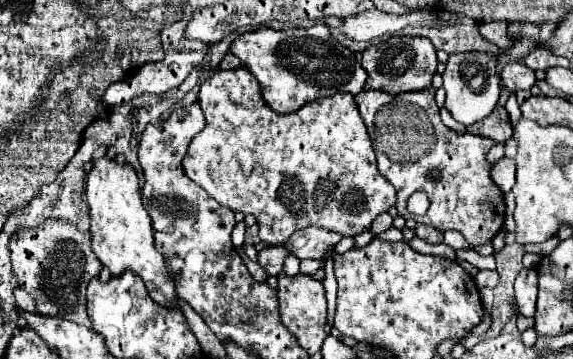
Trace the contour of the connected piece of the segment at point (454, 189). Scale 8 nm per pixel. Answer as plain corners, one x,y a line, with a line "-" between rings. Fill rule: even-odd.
426,88
426,92
406,92
406,96
386,96
386,92
362,90
354,100
372,138
378,170
396,188
396,208
400,216
430,224
440,232
456,230
472,248
486,244
504,228
504,194
492,180
492,164
486,160
488,150
496,142
446,128
434,102
434,88
-
432,168
440,170
440,180
426,178
-
416,190
424,190
430,200
430,208
424,216
414,216
406,210
406,202

